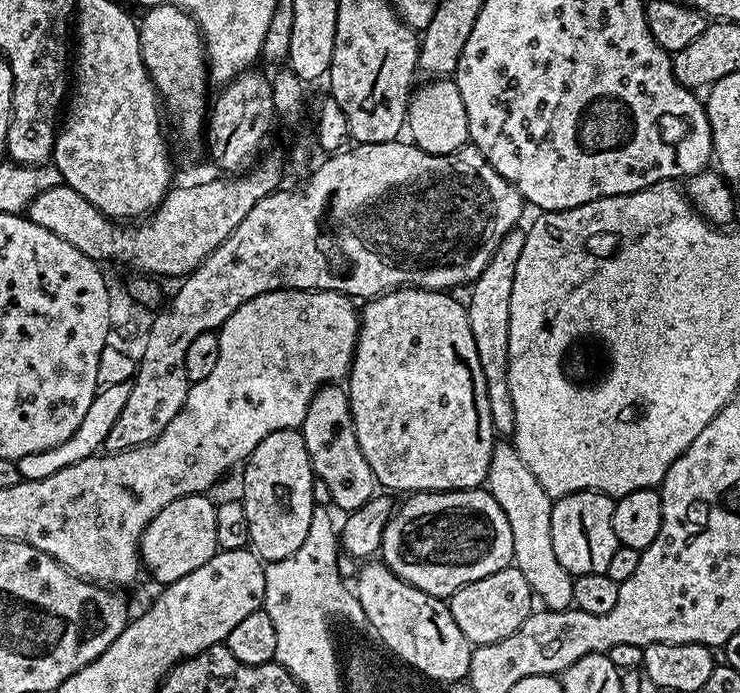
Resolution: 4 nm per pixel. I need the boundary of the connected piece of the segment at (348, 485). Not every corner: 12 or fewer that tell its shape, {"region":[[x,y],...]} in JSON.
{"region":[[316,391],[298,430],[341,513],[377,495],[348,393]]}

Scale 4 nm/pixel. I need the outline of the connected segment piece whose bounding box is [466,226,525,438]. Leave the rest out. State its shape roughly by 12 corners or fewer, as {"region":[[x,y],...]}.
{"region":[[523,227],[498,242],[466,299],[490,418],[511,437],[510,294]]}

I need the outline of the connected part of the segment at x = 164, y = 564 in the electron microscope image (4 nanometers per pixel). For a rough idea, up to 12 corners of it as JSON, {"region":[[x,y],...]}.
{"region":[[207,495],[162,506],[140,536],[157,585],[216,555]]}

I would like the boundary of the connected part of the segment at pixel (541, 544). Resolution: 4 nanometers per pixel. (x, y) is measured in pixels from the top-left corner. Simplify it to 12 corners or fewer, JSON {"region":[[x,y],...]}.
{"region":[[511,442],[492,445],[486,490],[514,538],[512,564],[549,612],[573,607],[554,554],[553,497]]}

